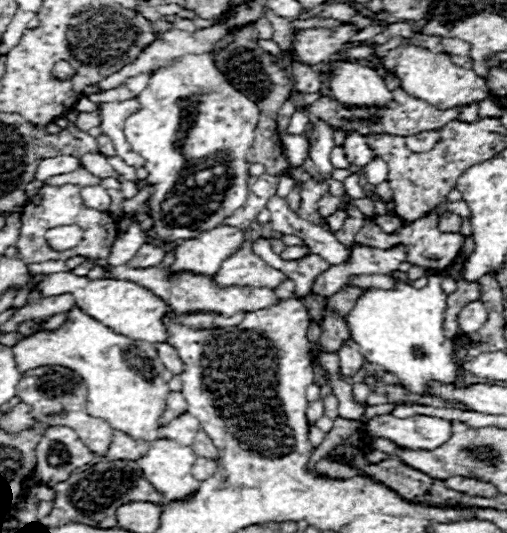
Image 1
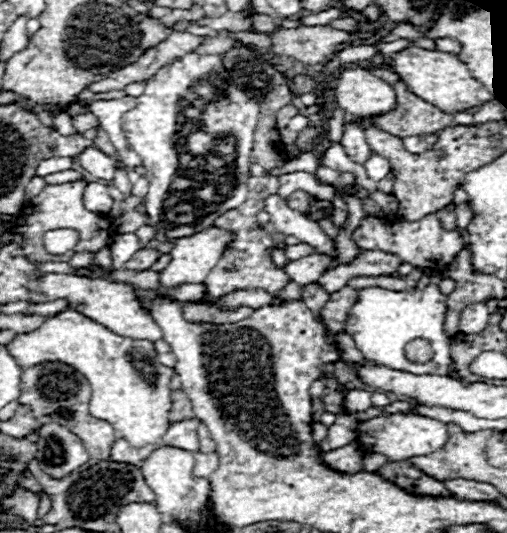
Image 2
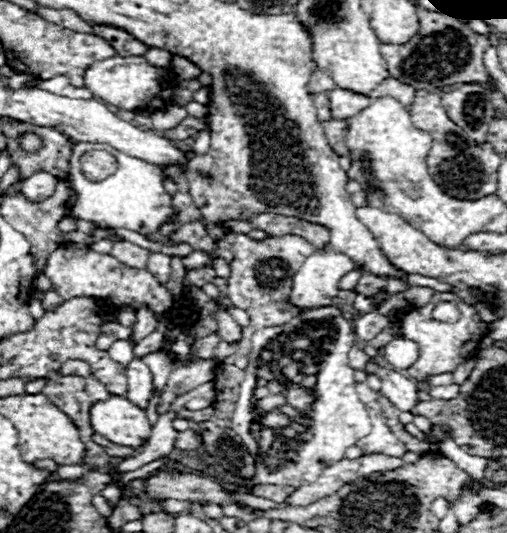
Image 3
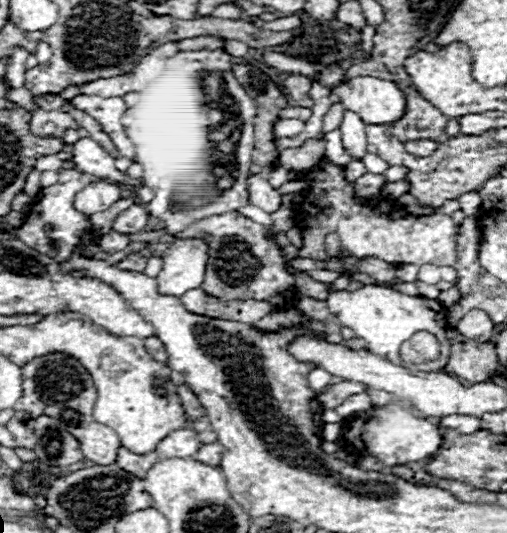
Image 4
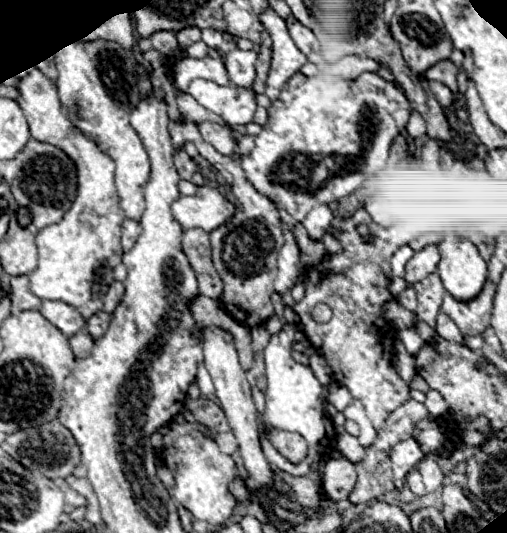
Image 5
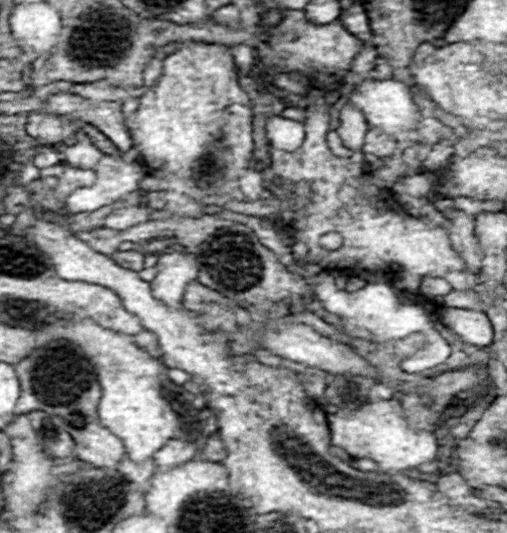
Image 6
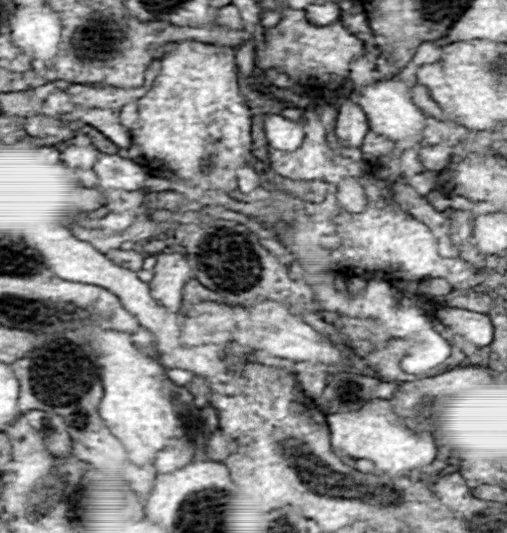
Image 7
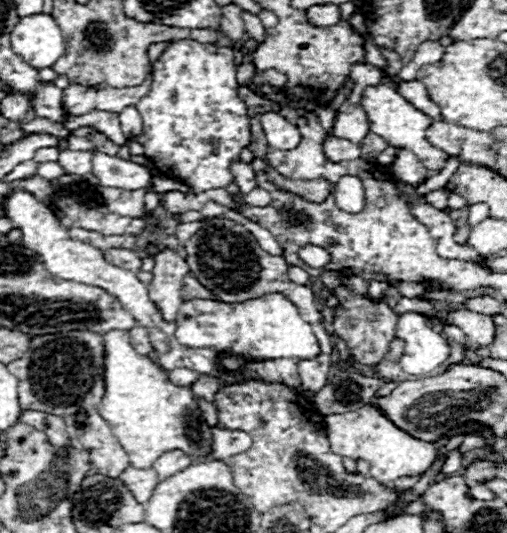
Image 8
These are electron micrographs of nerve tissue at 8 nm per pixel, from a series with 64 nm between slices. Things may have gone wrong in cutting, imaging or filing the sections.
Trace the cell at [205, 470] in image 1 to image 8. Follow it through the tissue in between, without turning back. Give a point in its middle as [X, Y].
[227, 444]

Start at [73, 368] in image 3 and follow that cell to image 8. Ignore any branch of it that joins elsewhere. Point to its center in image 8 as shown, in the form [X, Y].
[407, 169]

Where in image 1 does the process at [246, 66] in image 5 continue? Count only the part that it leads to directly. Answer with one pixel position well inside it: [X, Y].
[96, 164]

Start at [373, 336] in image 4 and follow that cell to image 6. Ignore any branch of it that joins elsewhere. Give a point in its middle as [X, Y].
[376, 307]

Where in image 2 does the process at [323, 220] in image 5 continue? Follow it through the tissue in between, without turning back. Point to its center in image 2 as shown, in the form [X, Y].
[285, 220]

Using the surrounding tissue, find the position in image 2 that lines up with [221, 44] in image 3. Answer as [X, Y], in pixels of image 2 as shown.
[312, 484]

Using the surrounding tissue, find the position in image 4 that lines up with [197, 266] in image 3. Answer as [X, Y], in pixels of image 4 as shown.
[310, 260]

